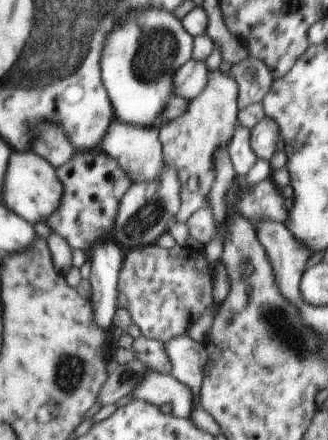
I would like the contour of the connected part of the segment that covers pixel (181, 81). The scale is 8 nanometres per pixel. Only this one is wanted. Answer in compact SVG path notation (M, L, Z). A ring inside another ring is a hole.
M191 60L181 68L180 72L177 72L174 81L176 94L189 101L201 97L209 85L210 74L205 62Z

